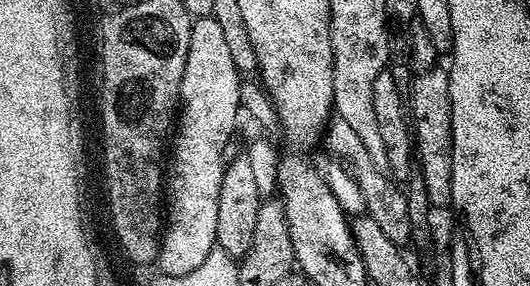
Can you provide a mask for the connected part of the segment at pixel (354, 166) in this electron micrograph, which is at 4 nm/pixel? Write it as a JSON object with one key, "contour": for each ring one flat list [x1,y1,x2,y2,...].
{"contour":[[336,116,330,117,323,131,323,146,330,155,342,163,353,179,359,184,359,189,363,192,363,202,365,213,379,224,379,229,390,238,397,246,404,247,405,241,409,242,413,237,413,225,409,215,409,199,406,191,401,190,396,181,382,167,371,160,371,152,363,145,363,140,359,140,359,135,347,124,347,120]]}

